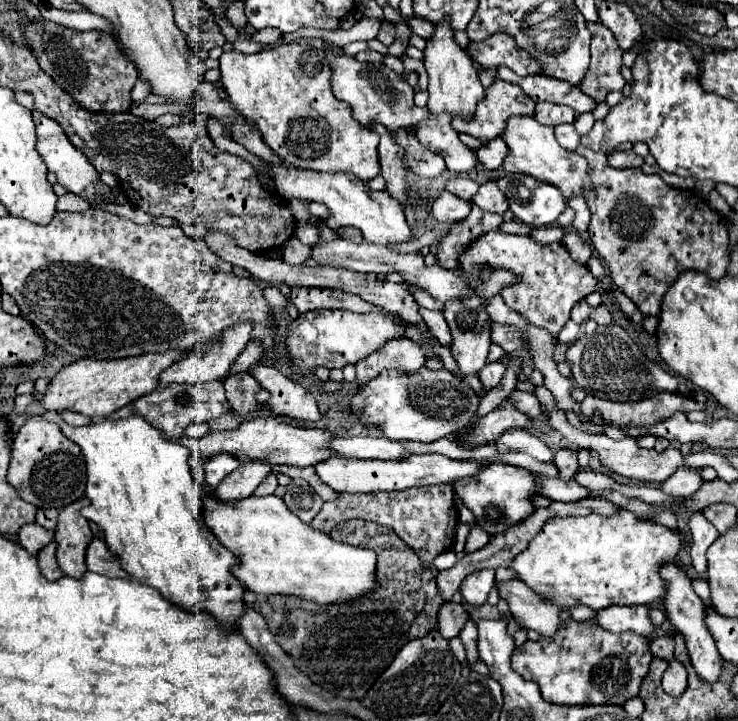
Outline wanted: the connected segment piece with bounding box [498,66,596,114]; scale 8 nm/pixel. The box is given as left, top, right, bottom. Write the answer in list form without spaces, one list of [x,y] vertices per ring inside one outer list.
[[[500,66],[498,68],[498,78],[518,84],[524,94],[528,94],[536,104],[538,102],[554,102],[554,104],[566,104],[570,108],[574,108],[576,114],[582,112],[590,112],[596,106],[596,100],[586,96],[578,86],[566,84],[564,80],[554,80],[554,78],[546,78],[546,76],[518,76],[514,72],[510,72],[510,68]]]

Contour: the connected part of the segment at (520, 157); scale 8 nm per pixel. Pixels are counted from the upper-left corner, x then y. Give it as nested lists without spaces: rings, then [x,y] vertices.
[[[510,116],[506,120],[504,132],[500,138],[508,144],[510,152],[504,158],[504,172],[526,172],[530,176],[536,176],[538,180],[546,180],[550,184],[556,184],[564,198],[570,198],[574,194],[580,194],[584,186],[590,186],[590,180],[586,180],[586,160],[576,152],[566,152],[554,138],[554,128],[544,126],[536,122],[532,116]]]

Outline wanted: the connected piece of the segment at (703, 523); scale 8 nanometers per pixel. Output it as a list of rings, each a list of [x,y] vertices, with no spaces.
[[[694,514],[690,518],[690,532],[692,532],[692,546],[690,546],[692,566],[700,576],[704,576],[708,568],[706,550],[718,538],[718,530],[702,514]]]

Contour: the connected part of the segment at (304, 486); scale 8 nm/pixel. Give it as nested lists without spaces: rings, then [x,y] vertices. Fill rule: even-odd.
[[[292,480],[286,486],[284,502],[306,524],[314,520],[314,516],[318,514],[318,510],[324,504],[324,500],[314,492],[314,488],[304,480]]]

